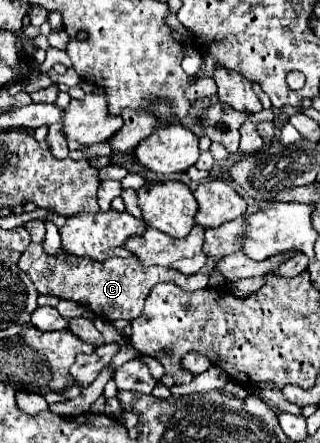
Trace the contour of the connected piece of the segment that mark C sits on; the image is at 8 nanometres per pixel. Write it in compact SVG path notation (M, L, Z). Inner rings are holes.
M43 239L39 243L31 241L29 245L29 253L22 254L18 260L18 266L27 271L27 275L31 277L31 281L35 283L37 291L41 295L55 295L59 299L71 299L75 303L81 303L83 307L87 307L91 313L95 313L97 317L115 321L115 319L125 319L125 321L133 321L135 317L141 315L143 311L143 301L149 295L149 291L159 283L159 281L171 281L183 289L205 289L209 285L209 273L195 273L195 275L183 275L181 271L175 271L171 267L145 267L143 263L139 263L137 257L127 257L127 259L105 259L101 261L93 261L87 257L75 257L75 255L67 255L67 251L61 247L57 255L47 255L43 251Z

